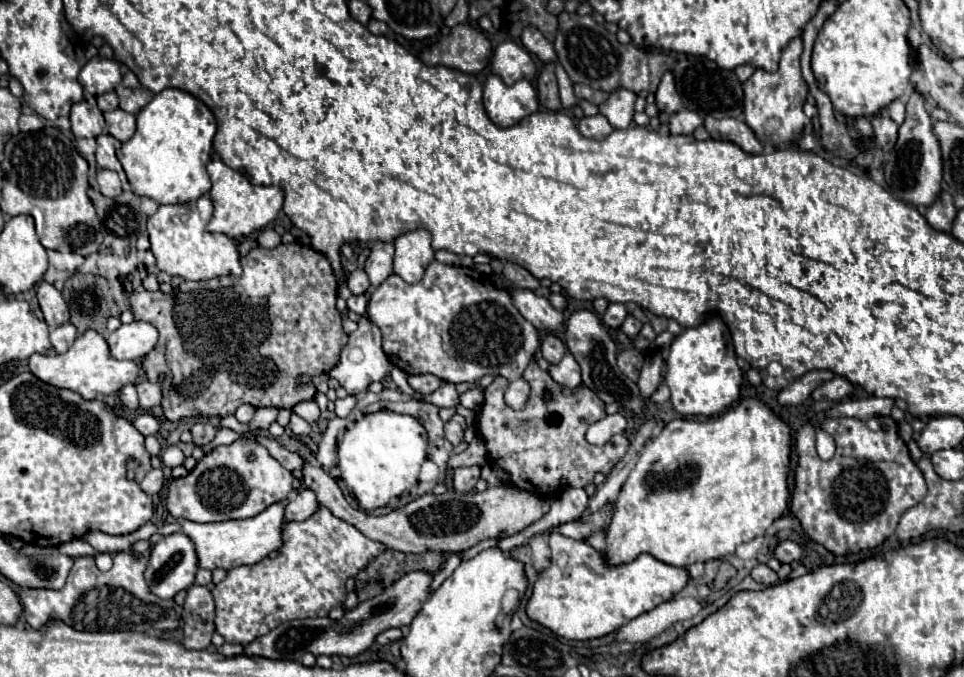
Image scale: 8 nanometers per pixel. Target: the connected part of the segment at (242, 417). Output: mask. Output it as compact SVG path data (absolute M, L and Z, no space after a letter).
M240 405L234 413L234 417L240 421L240 423L250 423L254 419L254 413L256 413L256 407L252 405Z

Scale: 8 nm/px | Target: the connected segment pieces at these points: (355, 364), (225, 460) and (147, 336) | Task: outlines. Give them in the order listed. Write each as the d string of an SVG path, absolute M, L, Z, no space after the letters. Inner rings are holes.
M364 315L358 321L358 329L348 335L348 343L340 351L338 363L328 371L328 377L334 377L340 385L344 385L350 395L358 395L366 391L372 381L382 381L392 371L392 367L394 365L382 351L382 331L378 331L378 327L374 327L374 323L370 323L370 319Z
M238 439L232 445L222 445L212 449L208 455L204 455L196 467L180 479L172 479L168 485L168 497L166 497L166 509L176 519L188 519L196 523L214 523L214 521L230 521L230 519L250 519L258 513L262 513L268 505L276 501L284 501L288 493L292 491L292 473L286 471L264 445L248 439ZM246 453L254 453L254 461L246 461Z
M132 321L130 325L122 325L114 333L110 333L106 343L114 359L138 361L154 349L156 339L158 339L158 331L150 323Z

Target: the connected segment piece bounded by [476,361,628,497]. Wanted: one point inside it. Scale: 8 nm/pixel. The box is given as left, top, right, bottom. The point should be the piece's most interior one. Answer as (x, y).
(543, 448)

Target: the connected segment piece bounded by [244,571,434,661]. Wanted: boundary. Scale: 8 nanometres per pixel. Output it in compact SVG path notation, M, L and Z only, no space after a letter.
M410 571L402 575L398 581L394 581L390 587L386 587L380 595L366 599L358 603L354 609L346 611L342 619L330 619L330 617L314 617L314 619L294 619L278 625L268 635L254 639L248 647L244 647L244 653L248 657L264 657L264 659L278 659L278 661L300 661L304 653L312 655L344 655L344 657L356 657L362 651L366 651L378 633L390 629L390 627L402 627L408 625L414 615L420 611L422 603L430 597L430 585L432 585L434 573L430 571Z

